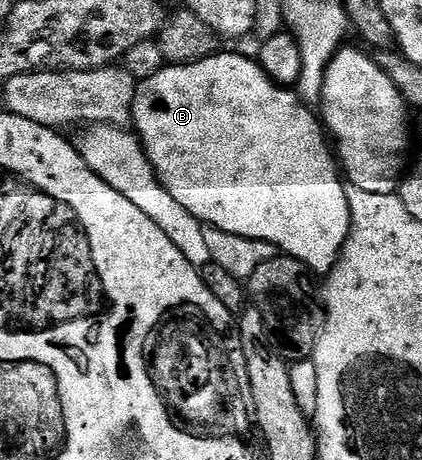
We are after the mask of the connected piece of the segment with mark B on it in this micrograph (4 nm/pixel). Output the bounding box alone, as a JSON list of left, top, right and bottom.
[132,52,349,276]

